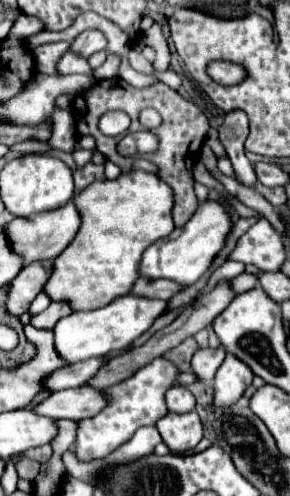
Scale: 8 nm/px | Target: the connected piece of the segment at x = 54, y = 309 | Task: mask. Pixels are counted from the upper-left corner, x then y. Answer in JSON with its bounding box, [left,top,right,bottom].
[32,302,74,328]

